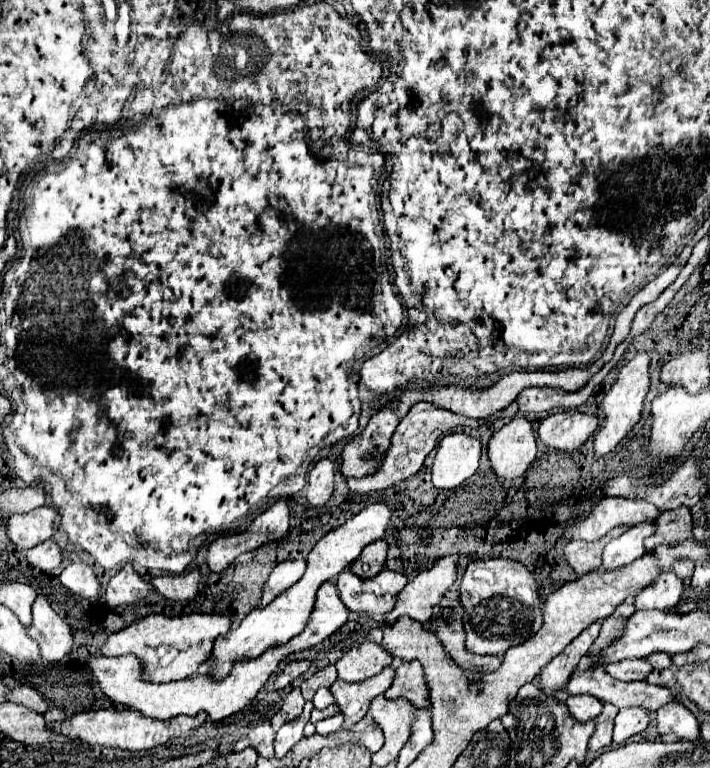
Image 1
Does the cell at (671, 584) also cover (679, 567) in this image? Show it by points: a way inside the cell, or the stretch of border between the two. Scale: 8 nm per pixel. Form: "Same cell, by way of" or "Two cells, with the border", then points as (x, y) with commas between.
Two cells, with the border (673, 571), (680, 578), (683, 578), (685, 585), (684, 594)

